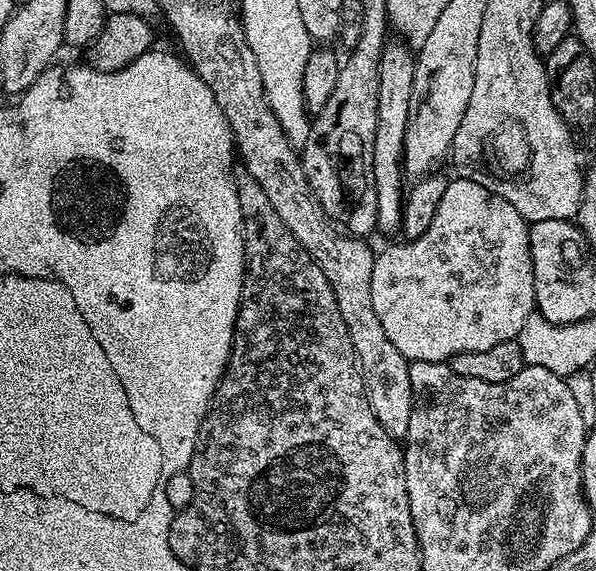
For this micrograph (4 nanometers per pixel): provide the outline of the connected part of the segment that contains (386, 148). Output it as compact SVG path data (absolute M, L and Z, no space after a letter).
M384 42L381 65L377 77L377 133L373 137L373 185L377 185L376 228L391 235L403 225L403 201L405 198L405 172L403 150L405 129L409 125L409 93L413 93L413 73L416 52L406 42Z

